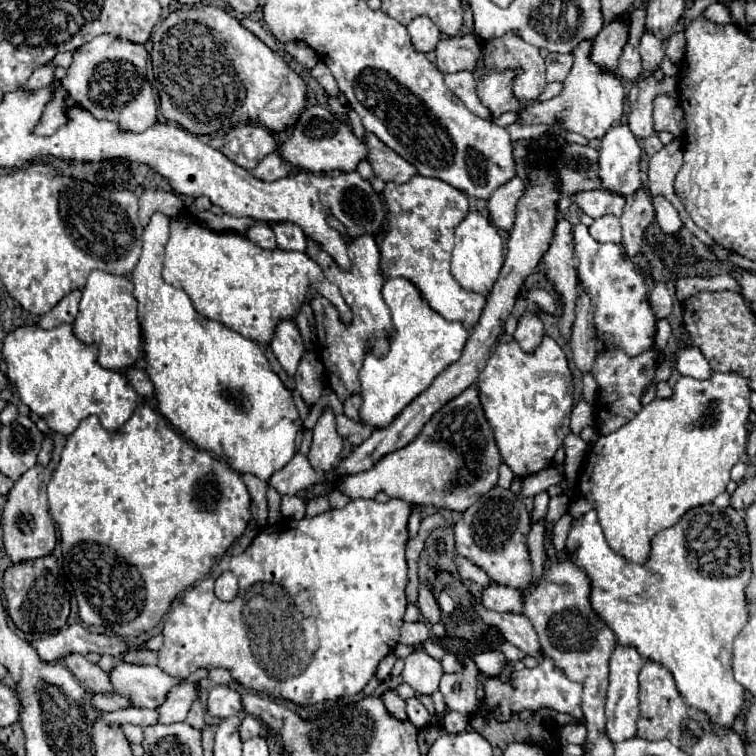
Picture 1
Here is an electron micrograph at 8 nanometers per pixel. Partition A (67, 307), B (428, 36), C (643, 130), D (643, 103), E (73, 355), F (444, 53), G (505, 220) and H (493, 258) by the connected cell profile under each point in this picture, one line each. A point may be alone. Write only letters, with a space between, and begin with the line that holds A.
A
B
C D
E
F
G
H

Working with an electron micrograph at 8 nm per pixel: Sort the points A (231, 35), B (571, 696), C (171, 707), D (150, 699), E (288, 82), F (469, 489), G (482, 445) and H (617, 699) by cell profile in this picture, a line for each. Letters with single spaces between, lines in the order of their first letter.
A E
B
C
D
F G
H

